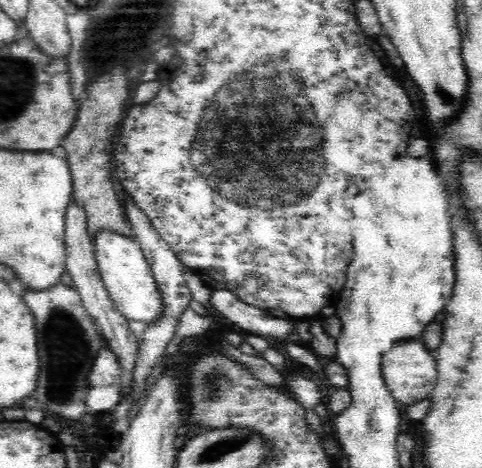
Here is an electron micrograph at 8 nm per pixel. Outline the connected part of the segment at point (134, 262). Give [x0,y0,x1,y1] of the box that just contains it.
[92,230,161,324]

